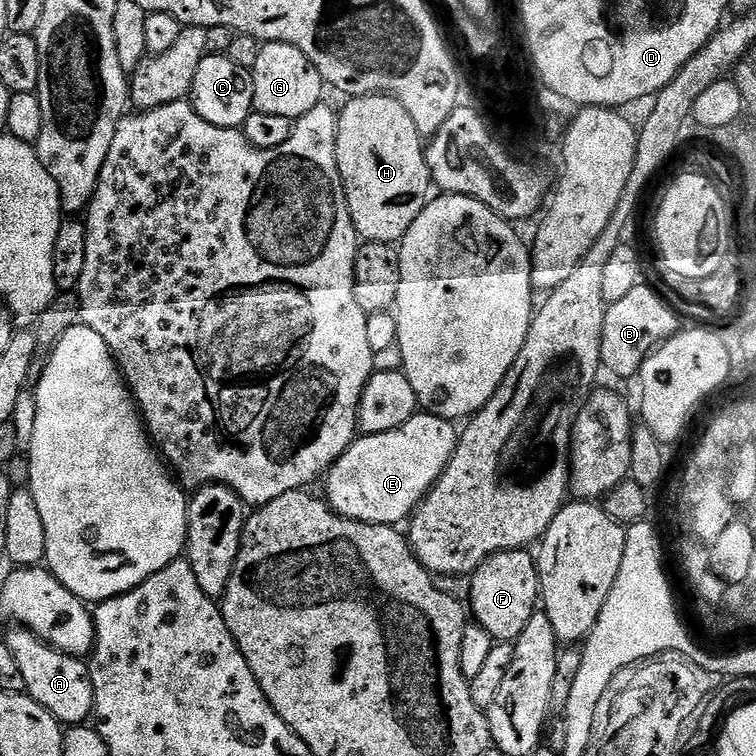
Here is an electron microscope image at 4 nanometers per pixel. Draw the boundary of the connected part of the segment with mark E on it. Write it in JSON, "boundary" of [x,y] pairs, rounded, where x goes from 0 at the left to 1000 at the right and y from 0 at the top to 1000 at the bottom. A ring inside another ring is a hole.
{"boundary":[[[557,544],[554,548],[545,550],[542,558],[537,558],[526,569],[516,569],[511,574],[495,574],[493,577],[478,575],[475,579],[467,582],[466,589],[458,595],[458,601],[452,601],[452,606],[442,610],[439,618],[431,626],[431,636],[434,635],[431,660],[434,667],[450,683],[456,683],[474,690],[484,690],[485,693],[517,693],[520,696],[533,694],[544,684],[545,679],[549,677],[552,669],[558,665],[567,648],[577,642],[578,632],[586,627],[587,619],[593,614],[593,607],[601,601],[604,581],[606,566],[599,557],[587,556],[583,550],[570,550],[570,548],[562,544]]]}

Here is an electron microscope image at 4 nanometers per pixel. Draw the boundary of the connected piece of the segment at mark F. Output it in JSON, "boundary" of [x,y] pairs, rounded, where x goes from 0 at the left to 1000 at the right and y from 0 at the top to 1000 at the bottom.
{"boundary":[[[698,728],[681,730],[655,730],[632,747],[623,758],[622,786],[618,798],[622,800],[622,815],[638,833],[656,849],[680,849],[696,833],[696,823],[712,808],[714,794],[714,758],[709,755],[705,731]]]}

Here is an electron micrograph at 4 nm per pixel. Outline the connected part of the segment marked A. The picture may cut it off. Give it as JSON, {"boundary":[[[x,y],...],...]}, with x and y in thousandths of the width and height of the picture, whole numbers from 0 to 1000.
{"boundary":[[[30,828],[17,829],[17,836],[8,841],[13,860],[24,876],[29,898],[34,907],[32,915],[50,934],[61,938],[73,952],[85,960],[106,960],[124,942],[124,913],[116,899],[116,880],[104,868],[90,868],[74,857],[58,851],[52,841],[38,836]]]}

